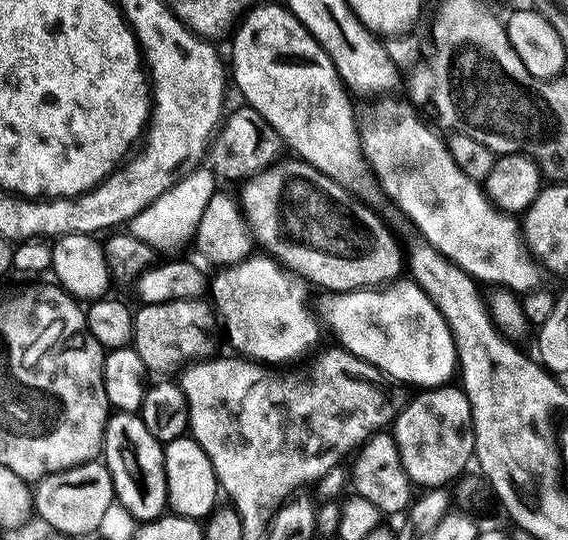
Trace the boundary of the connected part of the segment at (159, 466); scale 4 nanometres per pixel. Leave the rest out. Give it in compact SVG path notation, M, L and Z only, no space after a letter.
M131 411L112 413L104 427L102 462L108 466L112 478L112 490L117 504L120 503L136 518L136 521L159 519L168 507L168 486L164 468L164 449L152 436L150 429Z

